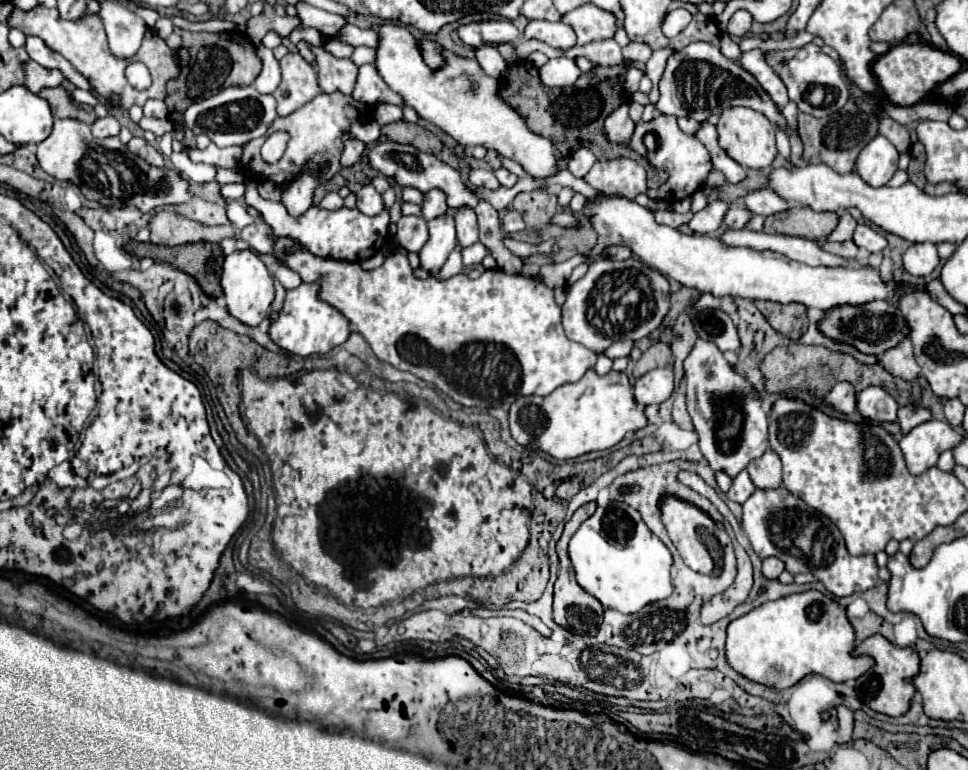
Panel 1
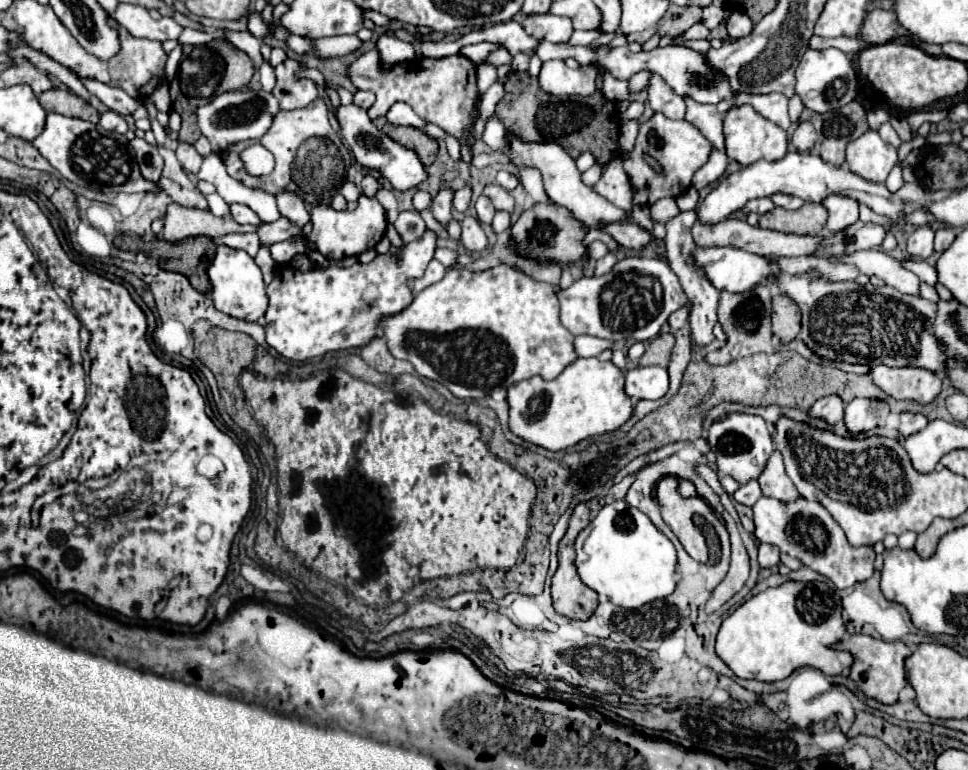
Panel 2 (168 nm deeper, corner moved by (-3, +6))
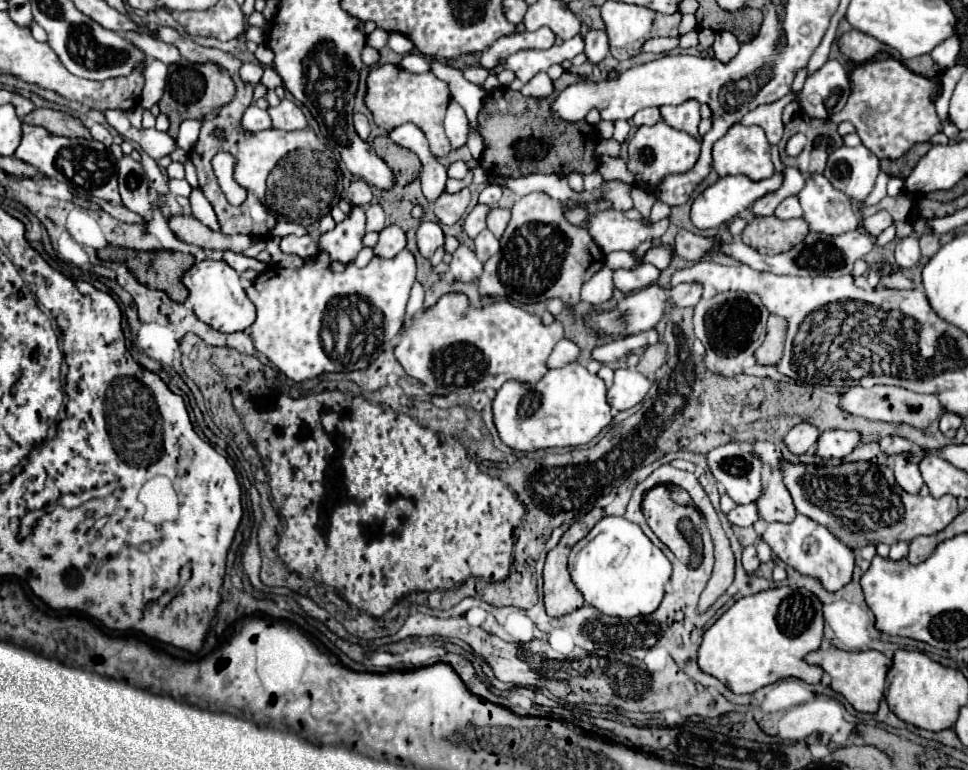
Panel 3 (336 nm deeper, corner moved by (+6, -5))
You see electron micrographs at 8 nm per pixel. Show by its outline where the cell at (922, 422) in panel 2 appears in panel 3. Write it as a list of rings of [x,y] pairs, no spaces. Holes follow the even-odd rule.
[[[882,437],[880,439],[880,451],[886,455],[900,455],[900,453],[910,453],[912,443],[902,437]]]

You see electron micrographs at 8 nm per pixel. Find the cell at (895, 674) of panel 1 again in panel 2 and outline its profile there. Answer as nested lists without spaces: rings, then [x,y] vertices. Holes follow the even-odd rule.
[[[867,634],[847,636],[845,640],[835,644],[837,650],[847,650],[853,654],[855,662],[851,666],[849,678],[857,684],[857,688],[867,696],[875,698],[881,704],[895,704],[899,700],[899,692],[907,684],[905,676],[905,658],[911,656],[911,650],[903,642],[885,642]]]

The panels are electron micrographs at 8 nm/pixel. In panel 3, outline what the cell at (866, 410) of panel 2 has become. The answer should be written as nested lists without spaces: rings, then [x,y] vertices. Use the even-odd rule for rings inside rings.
[[[824,431],[816,441],[816,455],[822,459],[844,459],[856,445],[858,435],[854,431]]]

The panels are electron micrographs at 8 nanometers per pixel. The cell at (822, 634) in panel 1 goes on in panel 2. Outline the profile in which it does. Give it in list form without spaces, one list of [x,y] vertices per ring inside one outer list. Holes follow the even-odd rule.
[[[787,582],[755,594],[727,616],[717,634],[715,650],[739,678],[779,682],[803,666],[817,668],[825,674],[841,674],[853,666],[849,652],[833,648],[845,632],[841,598],[833,584]]]

